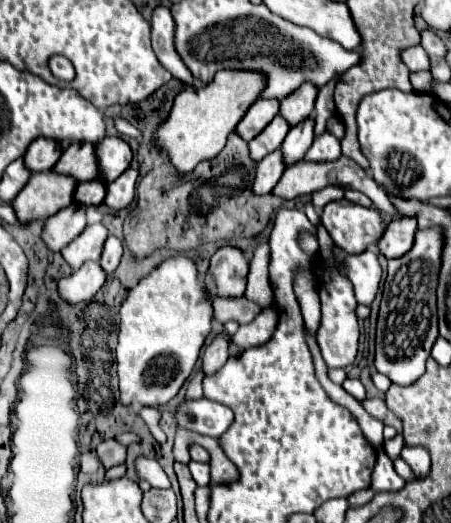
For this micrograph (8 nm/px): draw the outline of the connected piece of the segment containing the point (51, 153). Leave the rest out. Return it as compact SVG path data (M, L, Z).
M37 139L37 143L31 143L29 151L25 153L25 167L31 173L51 171L53 165L59 161L59 157L61 151L57 143L53 143L51 139Z

